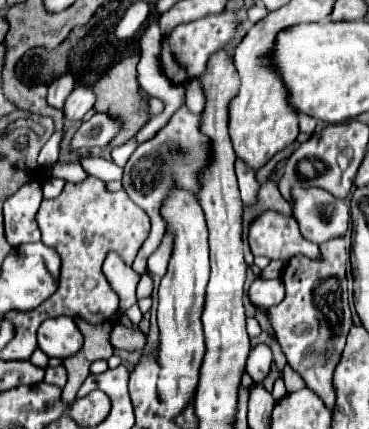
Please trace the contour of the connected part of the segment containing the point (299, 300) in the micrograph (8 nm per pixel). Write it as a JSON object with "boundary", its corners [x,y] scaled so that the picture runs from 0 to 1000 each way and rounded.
{"boundary":[[[930,557],[881,562],[864,580],[864,604],[837,604],[821,594],[799,594],[783,604],[762,641],[778,674],[772,697],[756,711],[729,716],[724,739],[783,855],[821,879],[827,897],[859,925],[870,925],[892,958],[908,958],[913,925],[902,902],[902,865],[924,841],[935,790],[946,781],[946,767],[957,762],[935,646],[946,590]]]}

